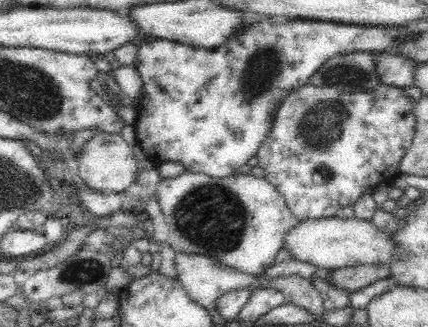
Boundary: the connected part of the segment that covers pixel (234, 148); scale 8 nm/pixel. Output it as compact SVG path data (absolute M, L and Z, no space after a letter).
M258 18L253 22L246 21L244 25L240 25L238 33L232 33L230 37L226 37L226 41L222 41L222 45L218 47L198 47L185 43L178 43L167 39L156 38L154 41L148 41L138 46L136 57L132 63L136 71L142 78L142 93L134 105L136 109L136 118L133 124L136 143L141 147L145 157L155 163L160 162L180 162L184 166L184 172L202 173L207 176L217 178L230 177L238 173L238 168L248 163L251 157L261 148L262 142L265 141L270 133L273 124L273 116L277 113L277 107L292 93L295 89L310 83L311 77L318 73L318 69L326 64L332 56L338 54L352 53L355 51L378 51L384 47L396 47L402 37L410 37L412 32L405 27L396 26L367 26L367 25L350 25L339 24L331 21L318 20L288 20L288 19L267 19Z

